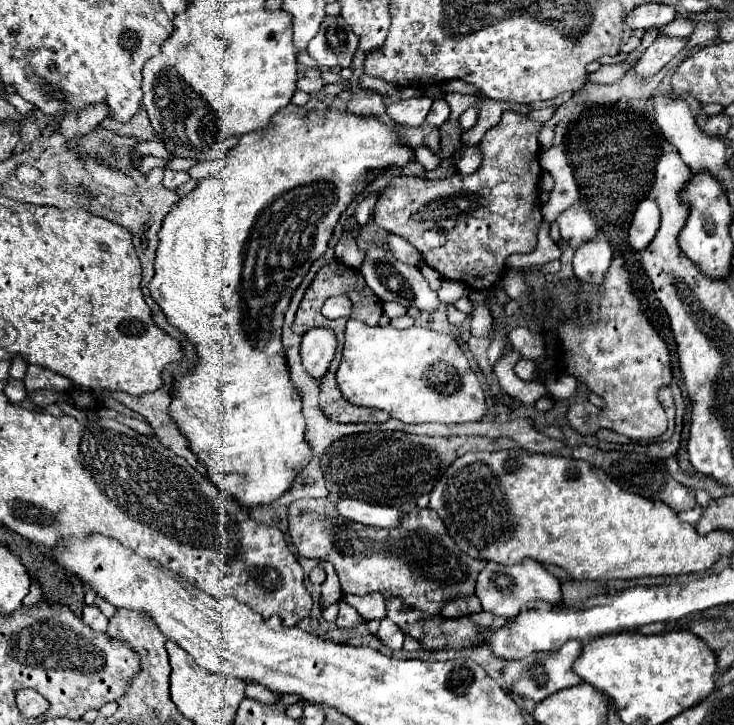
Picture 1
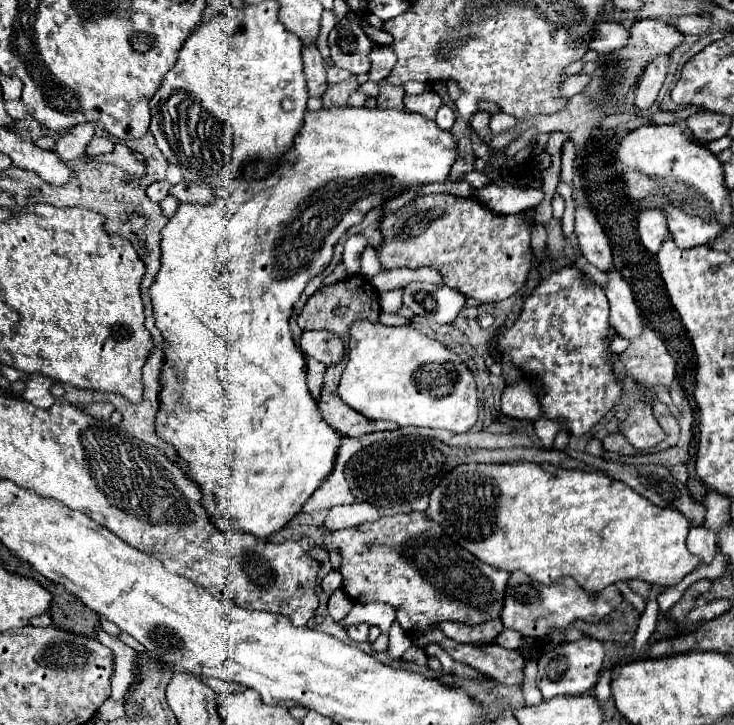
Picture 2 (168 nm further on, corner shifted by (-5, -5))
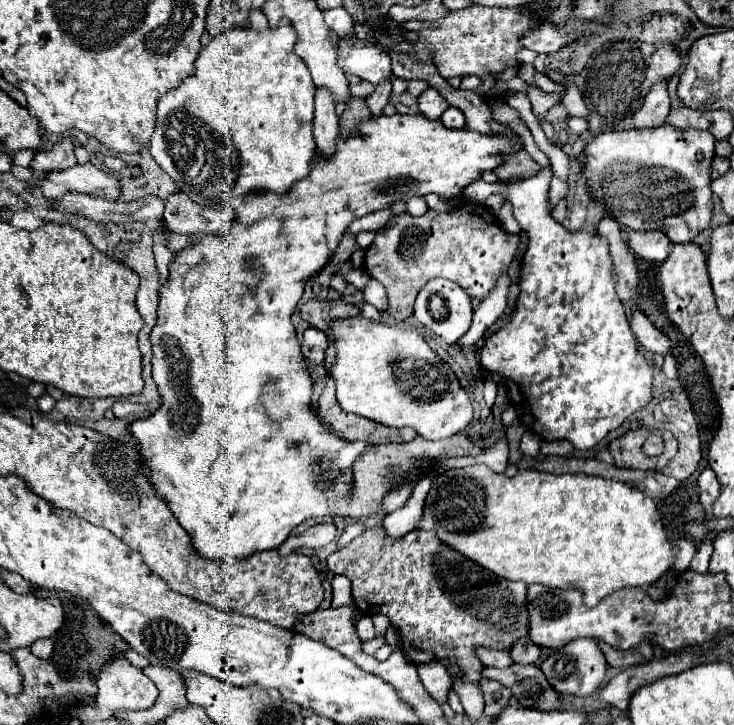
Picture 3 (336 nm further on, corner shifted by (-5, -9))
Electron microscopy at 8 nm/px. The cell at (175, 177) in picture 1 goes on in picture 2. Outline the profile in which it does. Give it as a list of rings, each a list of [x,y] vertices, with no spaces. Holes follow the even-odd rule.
[[[167,180],[155,182],[155,184],[151,184],[151,186],[147,188],[147,196],[149,196],[153,202],[161,202],[165,196],[169,196],[171,188],[173,188],[173,184],[167,182]]]

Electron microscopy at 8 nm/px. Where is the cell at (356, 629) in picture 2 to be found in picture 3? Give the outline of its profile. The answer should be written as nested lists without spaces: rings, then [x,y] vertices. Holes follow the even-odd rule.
[[[363,616],[363,618],[359,620],[359,626],[357,626],[357,634],[359,634],[359,638],[361,638],[363,642],[365,642],[365,640],[371,640],[371,638],[375,638],[375,636],[377,636],[377,632],[375,632],[375,626],[373,626],[371,618]]]

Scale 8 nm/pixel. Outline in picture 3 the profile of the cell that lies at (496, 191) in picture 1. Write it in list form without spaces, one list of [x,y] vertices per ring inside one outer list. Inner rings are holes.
[[[459,204],[455,212],[433,212],[427,210],[423,216],[415,218],[411,214],[393,216],[377,234],[373,244],[365,250],[365,270],[371,278],[381,282],[385,286],[389,306],[387,314],[395,320],[405,320],[413,314],[413,302],[419,294],[419,290],[433,278],[449,278],[463,286],[463,290],[469,292],[471,298],[485,298],[493,284],[497,282],[499,274],[507,272],[513,254],[517,250],[519,236],[505,232],[493,214],[489,214],[481,206],[473,204]]]

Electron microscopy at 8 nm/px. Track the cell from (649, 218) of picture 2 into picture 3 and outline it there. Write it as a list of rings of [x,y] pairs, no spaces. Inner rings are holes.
[[[649,230],[649,232],[631,232],[629,236],[629,246],[633,248],[633,252],[647,260],[647,262],[655,262],[655,264],[663,264],[671,252],[671,240],[659,232],[659,230]]]

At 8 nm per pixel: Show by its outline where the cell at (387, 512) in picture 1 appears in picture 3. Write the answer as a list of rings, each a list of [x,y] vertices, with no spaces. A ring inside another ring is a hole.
[[[325,522],[325,524],[315,524],[311,528],[307,528],[301,534],[291,534],[281,546],[279,546],[279,554],[287,556],[291,552],[295,552],[297,548],[309,546],[309,548],[317,548],[317,546],[327,546],[329,542],[333,542],[335,538],[335,524],[333,522]]]

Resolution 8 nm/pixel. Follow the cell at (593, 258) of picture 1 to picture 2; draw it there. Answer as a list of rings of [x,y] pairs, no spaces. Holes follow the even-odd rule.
[[[611,268],[605,272],[607,282],[603,286],[605,296],[609,300],[609,326],[621,338],[635,338],[641,330],[641,316],[637,304],[633,300],[629,284],[623,280],[619,270]]]

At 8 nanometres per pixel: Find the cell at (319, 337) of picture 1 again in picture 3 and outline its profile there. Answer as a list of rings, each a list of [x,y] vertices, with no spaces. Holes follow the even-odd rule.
[[[307,328],[303,334],[303,356],[311,360],[313,364],[323,364],[325,360],[325,350],[329,346],[327,336],[319,328]]]

